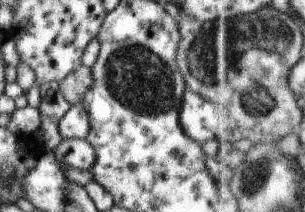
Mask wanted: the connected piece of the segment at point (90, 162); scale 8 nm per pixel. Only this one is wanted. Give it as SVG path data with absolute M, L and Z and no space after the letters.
M62 139L52 153L60 162L80 170L90 171L96 160L94 147L88 139Z

